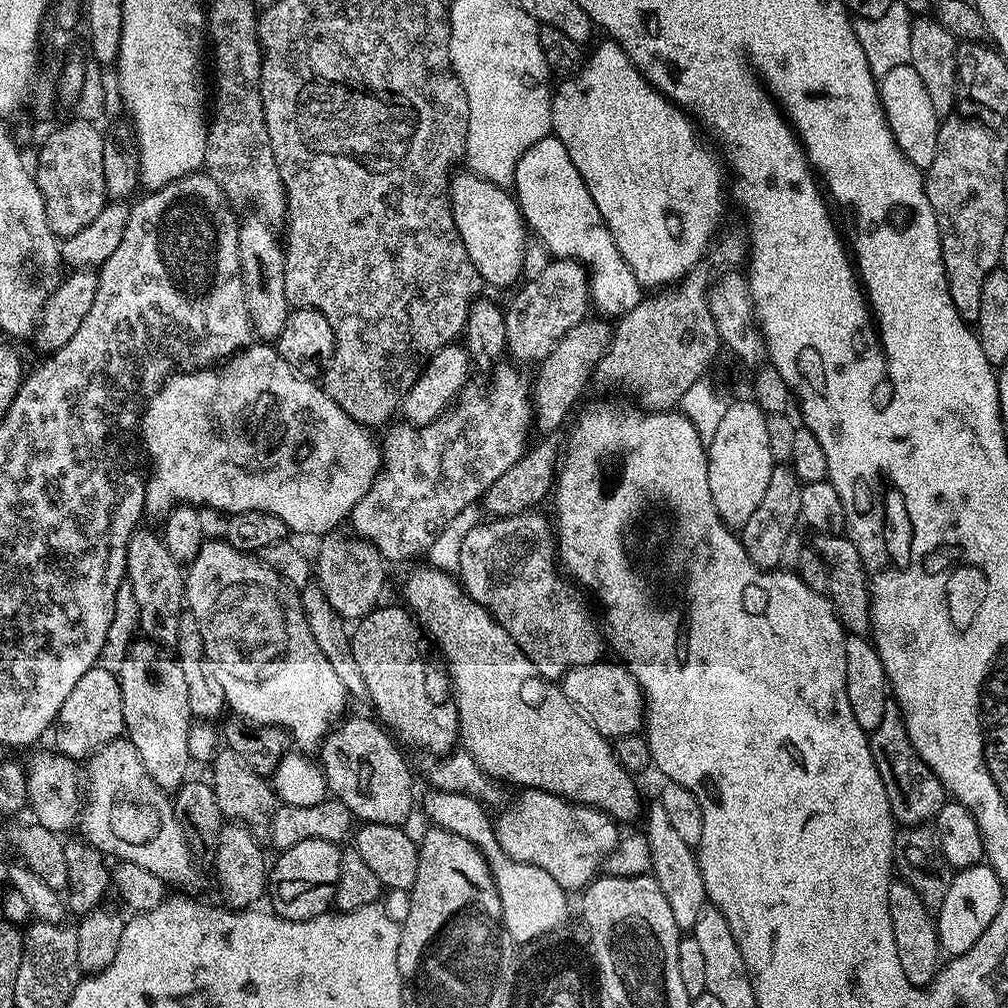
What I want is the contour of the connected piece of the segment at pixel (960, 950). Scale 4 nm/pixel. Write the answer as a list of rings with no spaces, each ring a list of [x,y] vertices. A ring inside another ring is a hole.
[[[987,862],[959,869],[953,875],[950,890],[946,890],[946,898],[935,917],[936,937],[940,939],[941,949],[952,958],[966,954],[966,950],[982,938],[986,926],[994,922],[994,914],[998,914],[998,906],[1002,906],[1005,898],[1006,886]]]

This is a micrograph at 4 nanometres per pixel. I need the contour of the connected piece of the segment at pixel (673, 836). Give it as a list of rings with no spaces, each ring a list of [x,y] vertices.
[[[652,802],[649,808],[647,805],[642,816],[643,820],[644,836],[648,839],[647,851],[652,858],[651,875],[656,877],[658,886],[662,886],[662,894],[666,894],[666,903],[674,913],[676,925],[681,930],[695,929],[698,914],[702,914],[702,910],[708,904],[708,895],[702,882],[702,872],[700,864],[696,861],[693,845],[682,842],[682,838],[674,831],[674,825],[670,823],[666,810],[662,810],[659,802]]]

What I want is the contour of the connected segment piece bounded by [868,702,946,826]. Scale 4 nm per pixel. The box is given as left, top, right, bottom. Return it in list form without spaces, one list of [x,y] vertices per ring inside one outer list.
[[[896,703],[886,704],[882,722],[870,733],[868,745],[874,766],[878,766],[882,786],[886,786],[893,821],[900,826],[924,826],[935,821],[938,810],[942,810],[946,802],[946,793],[942,782],[914,750],[910,734],[906,734],[904,716]]]

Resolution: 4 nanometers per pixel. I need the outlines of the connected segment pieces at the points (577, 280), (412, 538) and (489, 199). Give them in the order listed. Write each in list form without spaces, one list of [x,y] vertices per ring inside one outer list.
[[[554,258],[537,278],[527,280],[521,286],[523,288],[505,309],[506,350],[522,362],[538,364],[552,353],[554,346],[570,329],[583,323],[589,315],[591,288],[588,272],[576,260]]]
[[[497,367],[496,371],[491,373],[490,380],[492,385],[488,388],[485,396],[479,396],[478,393],[469,391],[467,394],[461,395],[449,407],[443,416],[439,416],[437,420],[431,420],[429,424],[421,424],[413,426],[408,422],[393,423],[387,429],[384,440],[382,436],[382,471],[377,476],[376,481],[370,486],[370,490],[362,498],[362,502],[358,502],[358,506],[354,506],[350,517],[351,531],[359,536],[361,540],[366,540],[373,544],[381,554],[384,555],[385,561],[392,560],[412,560],[415,556],[420,556],[423,552],[428,552],[436,544],[436,539],[440,536],[440,531],[455,518],[459,512],[464,512],[479,496],[483,497],[494,486],[494,482],[498,482],[498,478],[502,478],[502,474],[506,474],[506,470],[510,470],[510,466],[514,466],[514,462],[518,462],[526,451],[528,440],[528,427],[531,429],[534,424],[534,405],[532,403],[532,389],[530,380],[523,376],[516,368]]]
[[[471,170],[457,171],[450,181],[450,203],[454,226],[485,285],[508,288],[524,271],[526,225],[520,206],[505,187],[477,176]]]

